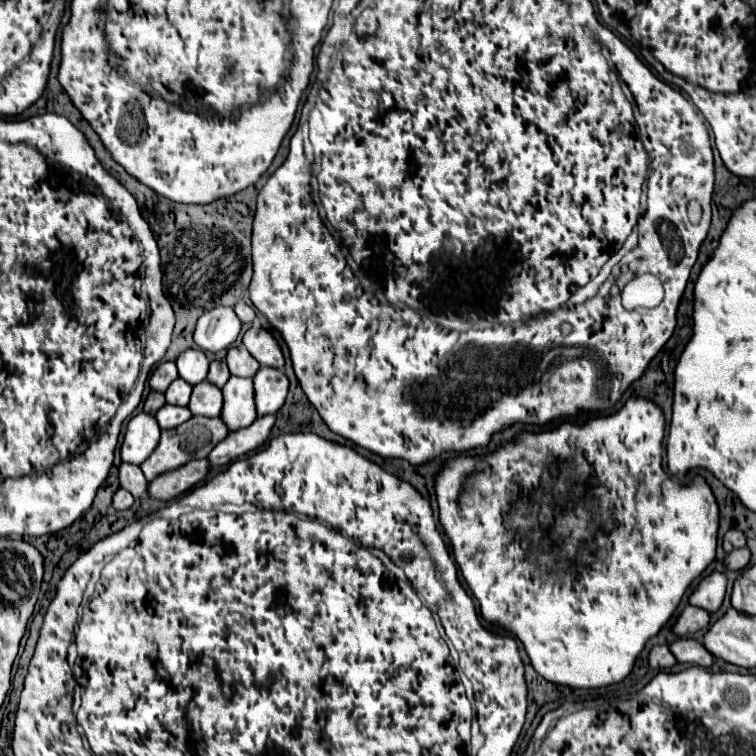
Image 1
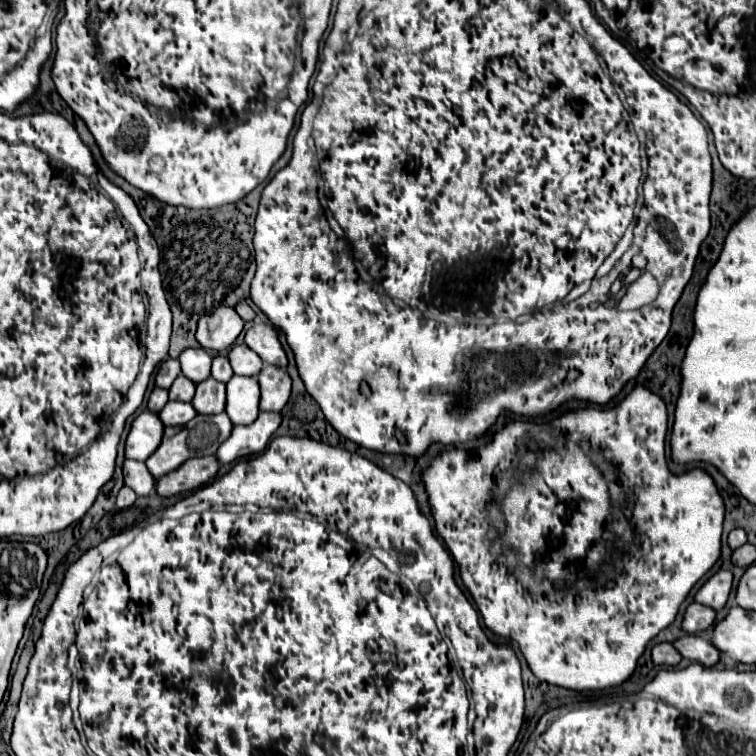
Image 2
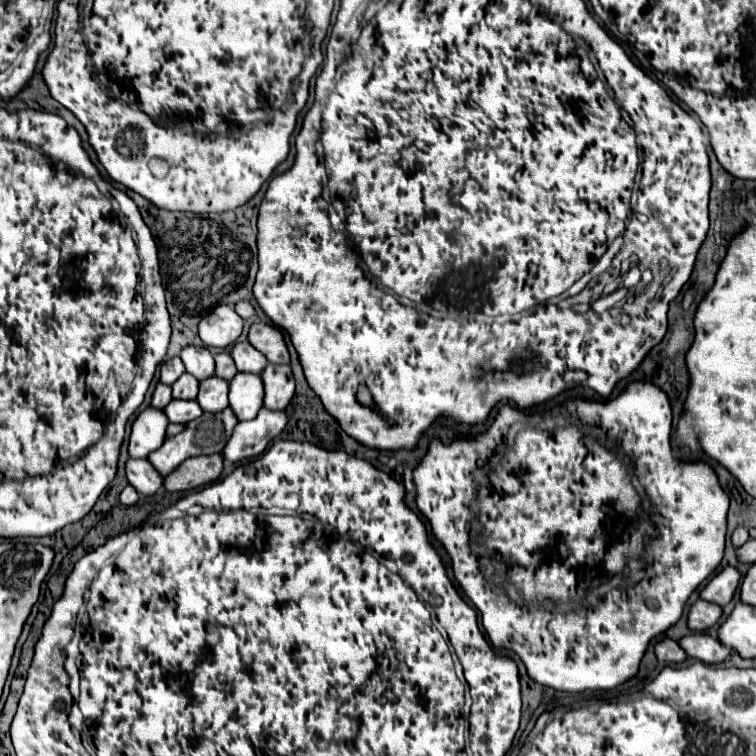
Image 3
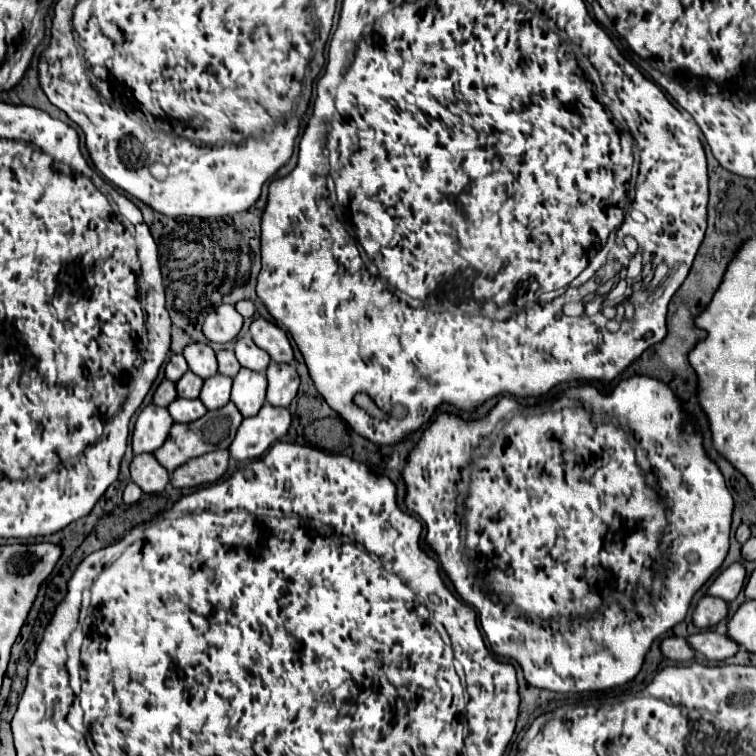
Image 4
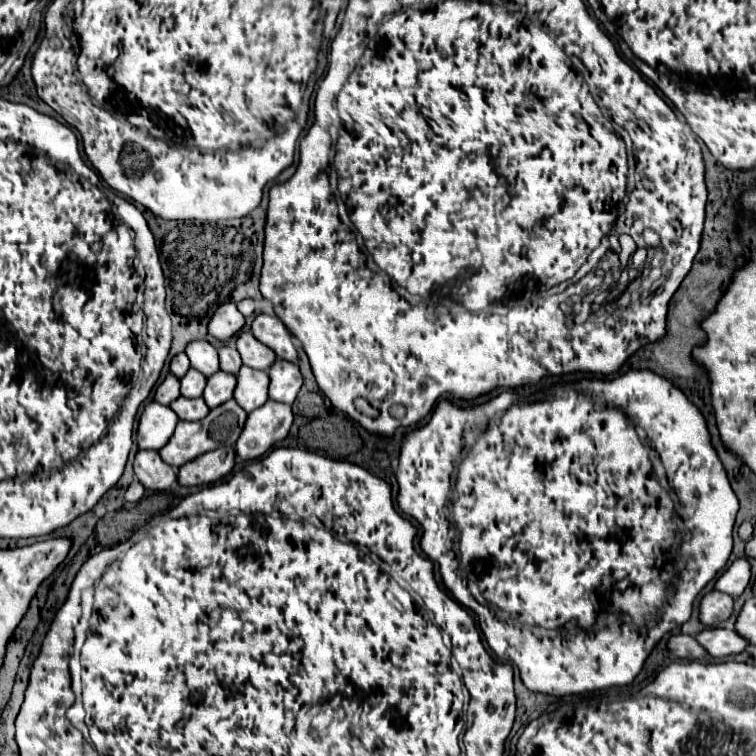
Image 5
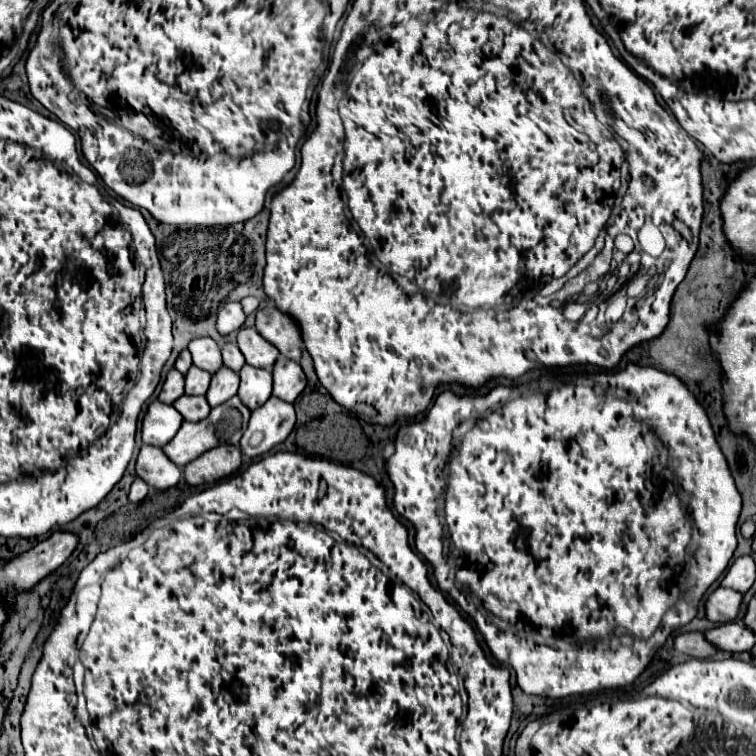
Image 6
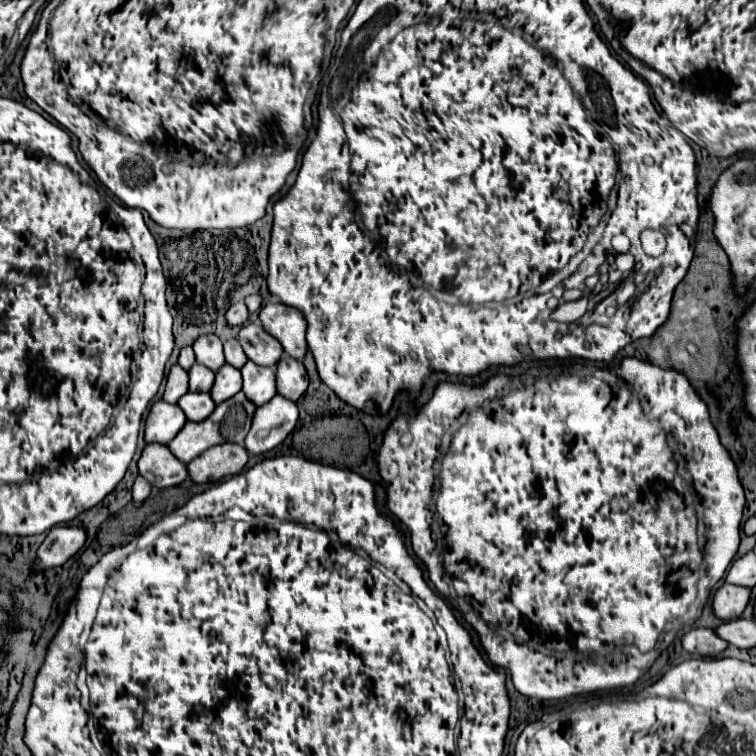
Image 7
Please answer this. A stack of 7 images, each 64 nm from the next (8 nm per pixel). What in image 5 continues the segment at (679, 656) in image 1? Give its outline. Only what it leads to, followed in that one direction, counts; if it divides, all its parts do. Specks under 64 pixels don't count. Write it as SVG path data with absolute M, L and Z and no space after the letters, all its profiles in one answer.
M708 628L708 630L702 630L700 634L696 634L696 640L714 658L738 654L748 646L748 640L740 638L740 634L736 634L734 628L730 628L730 630L726 630L726 628Z

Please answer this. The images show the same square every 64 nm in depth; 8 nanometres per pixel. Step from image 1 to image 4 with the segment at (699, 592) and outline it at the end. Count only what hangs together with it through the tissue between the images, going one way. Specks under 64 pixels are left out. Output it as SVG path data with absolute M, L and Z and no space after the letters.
M736 562L718 574L718 578L708 588L708 594L732 602L744 588L744 582L746 582L746 568L740 562Z

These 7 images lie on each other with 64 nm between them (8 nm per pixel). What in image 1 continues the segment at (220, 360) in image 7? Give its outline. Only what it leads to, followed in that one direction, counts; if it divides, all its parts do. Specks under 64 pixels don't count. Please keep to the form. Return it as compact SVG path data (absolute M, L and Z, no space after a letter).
M186 350L178 356L176 366L178 366L178 374L180 378L184 378L186 382L190 382L192 386L206 380L208 376L208 358L202 350Z

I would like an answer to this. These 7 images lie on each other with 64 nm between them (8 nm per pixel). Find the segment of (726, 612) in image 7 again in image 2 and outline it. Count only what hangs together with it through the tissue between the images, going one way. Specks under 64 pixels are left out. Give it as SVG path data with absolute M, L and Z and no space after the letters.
M692 602L692 604L686 608L682 626L684 626L684 630L686 630L688 634L696 634L696 632L702 632L702 630L706 630L708 626L712 626L714 620L716 620L716 612L714 612L710 606Z

